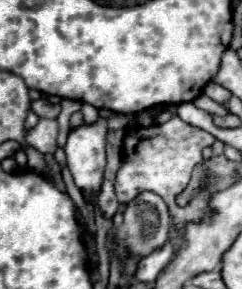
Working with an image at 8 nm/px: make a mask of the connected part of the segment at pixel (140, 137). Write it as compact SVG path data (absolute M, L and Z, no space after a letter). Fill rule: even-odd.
M170 104L168 108L172 112L172 118L168 122L164 122L164 124L146 126L146 128L144 126L126 128L124 158L122 158L122 166L120 166L118 174L116 174L116 196L118 196L118 200L122 204L132 202L144 190L150 190L150 192L162 196L162 200L170 208L170 216L172 216L174 228L182 234L186 224L200 222L204 218L204 214L208 212L208 204L210 204L212 194L202 186L200 192L196 194L196 198L192 198L186 208L180 208L176 204L176 196L188 186L194 166L204 164L202 150L212 146L216 142L216 138L212 134L208 134L206 130L202 130L202 128L186 124L176 114L176 106L174 104Z

